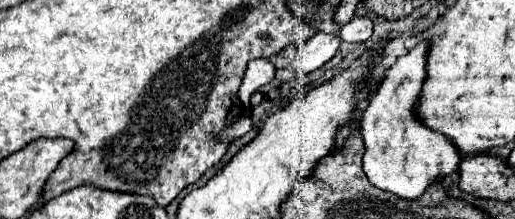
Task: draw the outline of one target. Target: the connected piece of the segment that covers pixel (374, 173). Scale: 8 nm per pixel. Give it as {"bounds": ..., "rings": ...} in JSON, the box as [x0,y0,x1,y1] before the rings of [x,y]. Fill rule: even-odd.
{"bounds":[361,42,461,200],"rings":[[[419,42],[409,54],[397,58],[397,62],[385,72],[385,78],[371,96],[361,118],[361,136],[365,144],[363,170],[367,180],[375,188],[407,200],[419,198],[435,180],[455,172],[461,162],[455,146],[443,134],[429,130],[415,118],[413,106],[425,78],[425,56],[427,44]]]}

